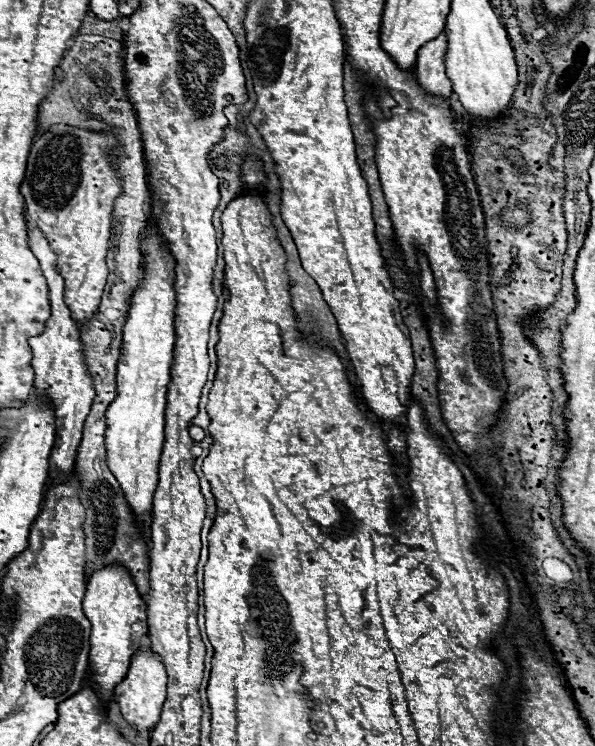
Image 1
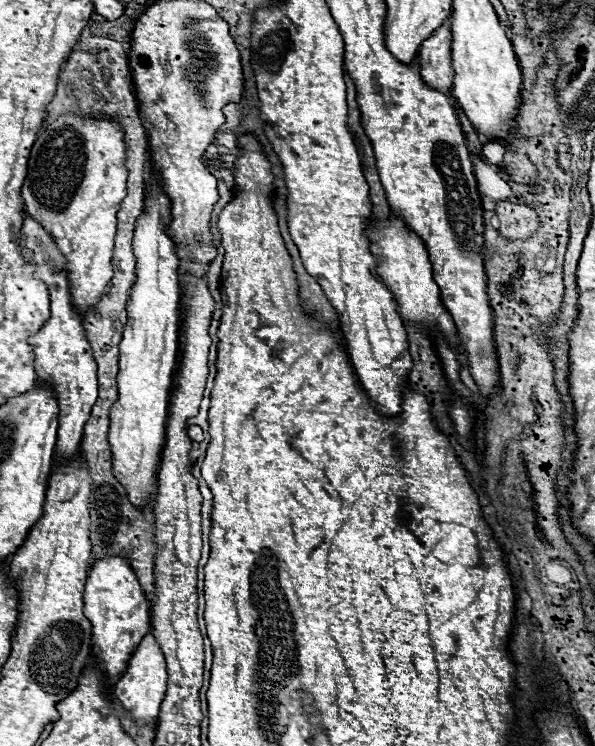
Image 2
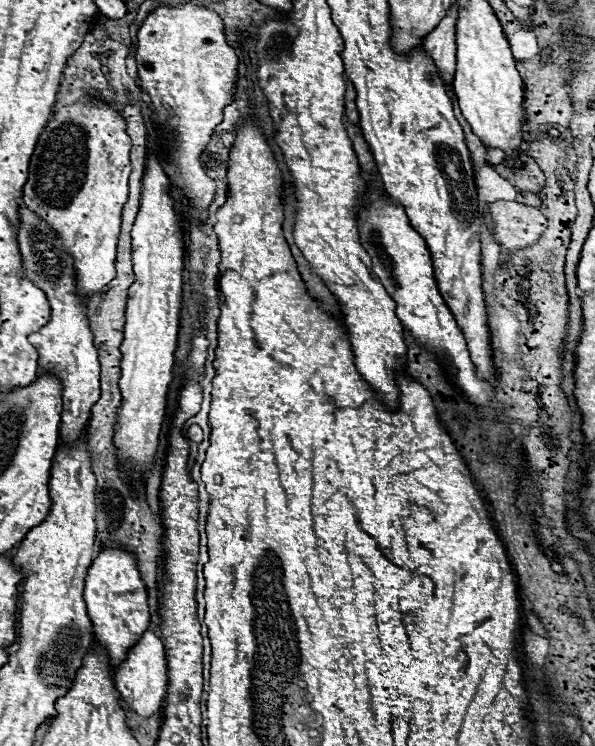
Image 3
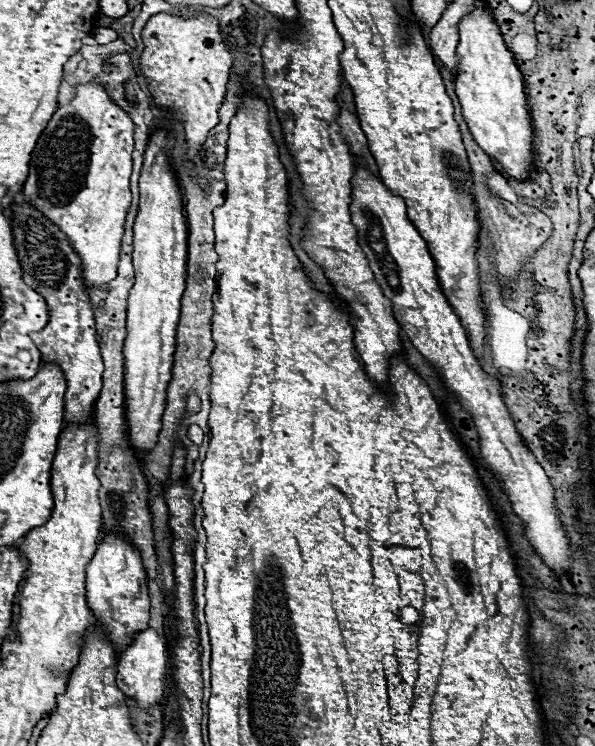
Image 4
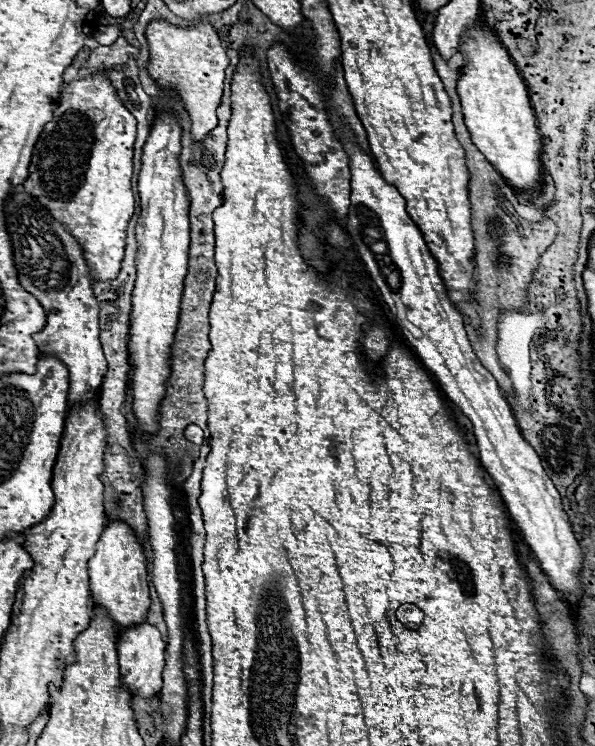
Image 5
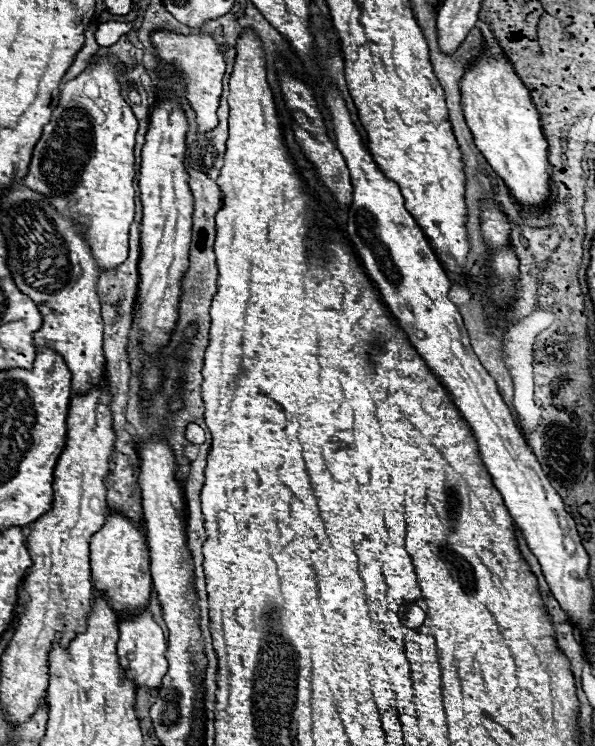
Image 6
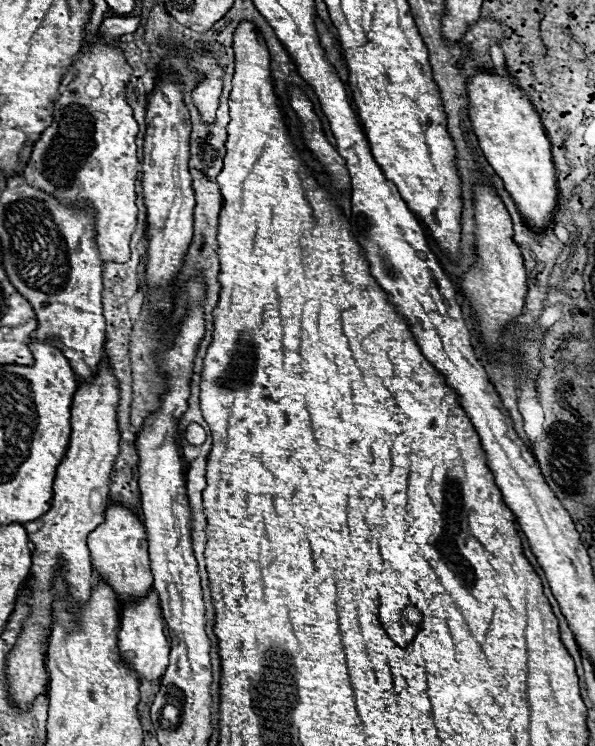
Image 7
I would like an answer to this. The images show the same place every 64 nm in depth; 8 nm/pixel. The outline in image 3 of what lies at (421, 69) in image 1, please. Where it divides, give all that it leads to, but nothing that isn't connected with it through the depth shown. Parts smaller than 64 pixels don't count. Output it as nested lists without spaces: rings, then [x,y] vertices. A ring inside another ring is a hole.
[[[454,4],[446,18],[424,38],[422,48],[424,52],[434,60],[436,74],[448,86],[454,78],[454,66],[456,66],[456,18],[458,18],[458,6]]]

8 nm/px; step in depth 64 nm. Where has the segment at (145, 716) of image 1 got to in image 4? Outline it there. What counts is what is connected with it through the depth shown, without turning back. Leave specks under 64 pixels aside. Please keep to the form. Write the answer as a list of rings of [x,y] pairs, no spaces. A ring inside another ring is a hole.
[[[146,628],[144,632],[136,634],[132,644],[120,652],[118,656],[118,674],[116,684],[118,688],[132,700],[136,700],[138,706],[152,708],[154,704],[160,704],[164,698],[164,674],[168,670],[168,646],[166,642],[156,634],[156,630]]]

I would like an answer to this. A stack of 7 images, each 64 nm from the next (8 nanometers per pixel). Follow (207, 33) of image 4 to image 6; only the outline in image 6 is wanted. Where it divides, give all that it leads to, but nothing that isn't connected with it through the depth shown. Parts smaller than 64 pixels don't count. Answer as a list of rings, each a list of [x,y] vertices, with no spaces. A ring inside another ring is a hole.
[[[154,30],[150,34],[150,40],[156,48],[158,62],[174,66],[182,72],[182,82],[186,86],[186,98],[196,112],[196,124],[198,132],[208,132],[216,128],[216,108],[222,94],[222,76],[224,76],[224,56],[216,44],[216,40],[210,34],[176,34],[170,30]]]

